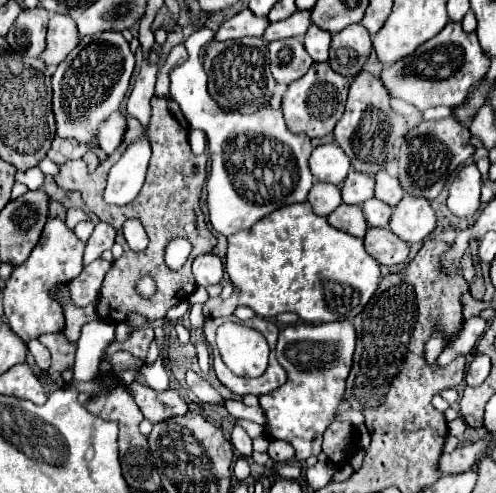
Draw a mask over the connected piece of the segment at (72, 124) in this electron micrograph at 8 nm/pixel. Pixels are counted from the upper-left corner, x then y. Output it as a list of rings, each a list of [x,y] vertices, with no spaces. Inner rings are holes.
[[[102,31],[92,37],[82,37],[78,47],[58,65],[52,77],[56,135],[62,139],[76,139],[78,143],[90,143],[110,113],[120,109],[132,71],[134,55],[120,33]]]

